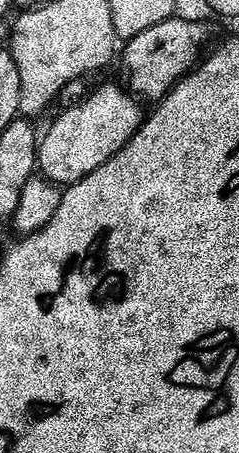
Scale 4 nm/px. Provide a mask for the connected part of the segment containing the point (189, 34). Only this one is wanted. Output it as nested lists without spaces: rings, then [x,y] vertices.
[[[180,17],[165,20],[151,29],[146,29],[143,33],[138,33],[132,39],[126,40],[121,51],[121,61],[123,57],[123,67],[127,70],[128,84],[126,83],[126,86],[130,94],[138,97],[144,104],[158,104],[173,90],[179,80],[196,70],[197,64],[212,46],[210,43],[211,27],[209,24],[190,23],[189,20],[180,19]]]

